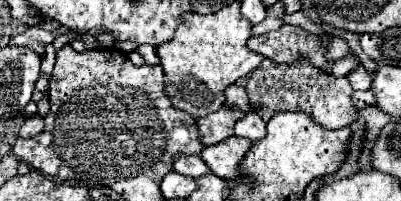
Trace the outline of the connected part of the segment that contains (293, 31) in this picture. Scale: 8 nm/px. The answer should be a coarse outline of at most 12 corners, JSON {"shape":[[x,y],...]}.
{"shape":[[301,26],[249,38],[247,46],[273,60],[309,56],[325,70],[327,46]]}

